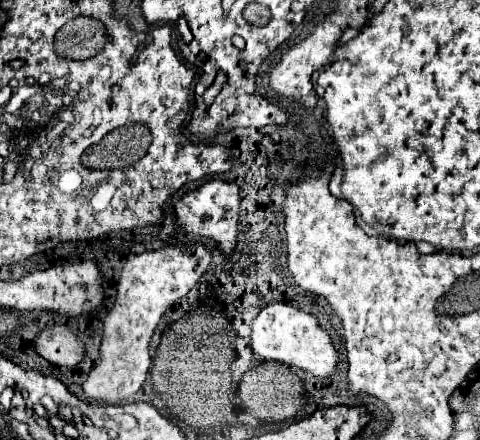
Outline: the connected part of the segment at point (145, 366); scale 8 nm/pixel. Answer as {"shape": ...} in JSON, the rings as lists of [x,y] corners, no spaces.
{"shape":[[[201,242],[163,246],[161,250],[127,258],[116,284],[116,302],[103,322],[101,362],[93,366],[89,378],[83,384],[87,398],[115,404],[133,396],[143,386],[151,366],[151,356],[147,350],[159,318],[167,308],[183,298],[197,284],[197,280],[201,280],[201,276],[211,266],[211,258],[211,250]]]}

